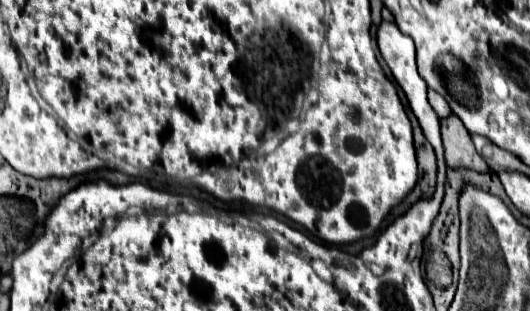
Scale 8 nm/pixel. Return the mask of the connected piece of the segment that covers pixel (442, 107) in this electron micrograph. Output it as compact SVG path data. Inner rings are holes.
M428 89L427 98L430 105L440 119L446 118L452 113L450 106L445 98L443 96L440 96L440 94L434 90Z

